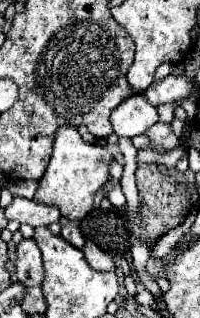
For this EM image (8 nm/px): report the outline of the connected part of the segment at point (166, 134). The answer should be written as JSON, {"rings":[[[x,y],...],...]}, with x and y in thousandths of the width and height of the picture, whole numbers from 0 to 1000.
{"rings":[[[790,381],[780,393],[760,393],[760,399],[740,406],[730,425],[740,425],[780,456],[800,456],[800,462],[820,462],[820,469],[880,469],[880,462],[900,462],[900,437],[870,425],[850,387]]]}

